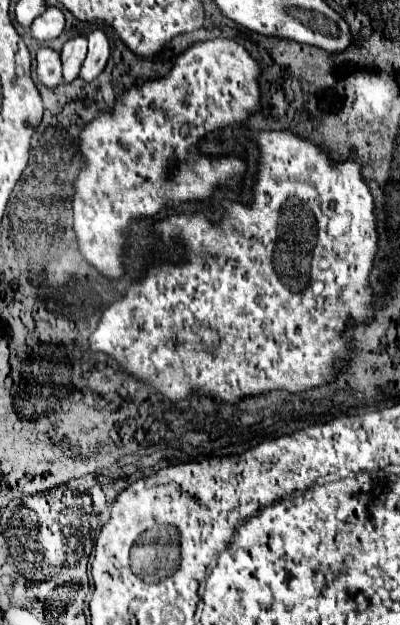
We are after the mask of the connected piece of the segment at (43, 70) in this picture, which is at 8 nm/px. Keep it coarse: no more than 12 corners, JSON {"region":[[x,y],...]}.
{"region":[[49,46],[37,52],[37,78],[55,88],[63,82],[61,54]]}

